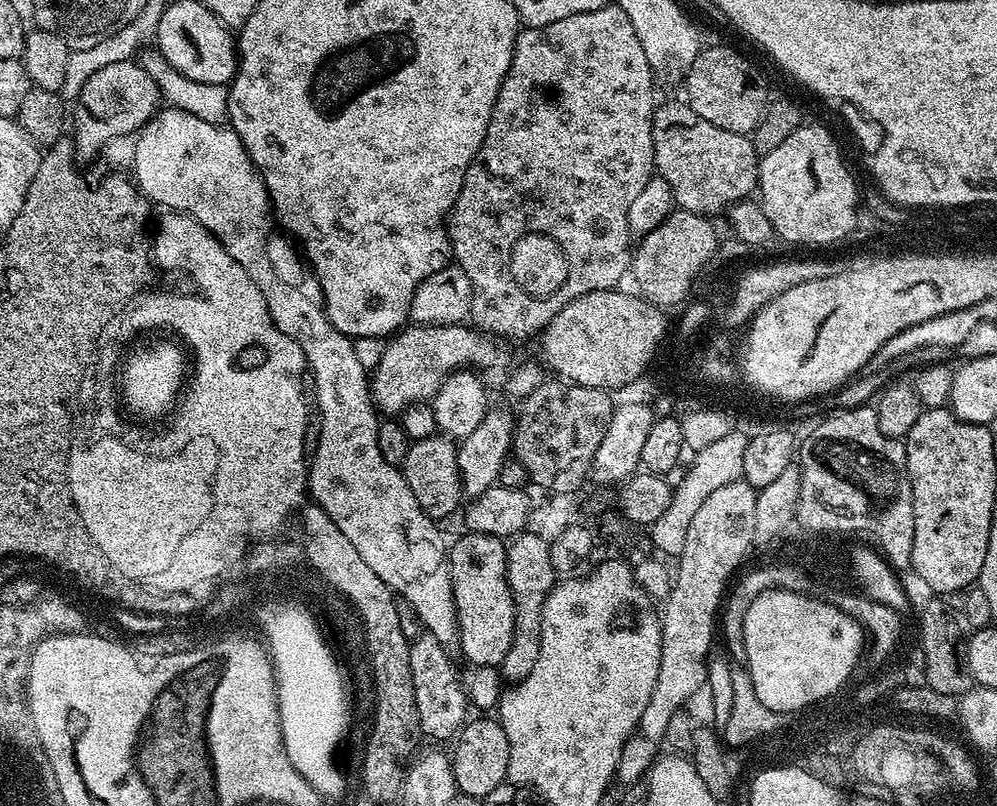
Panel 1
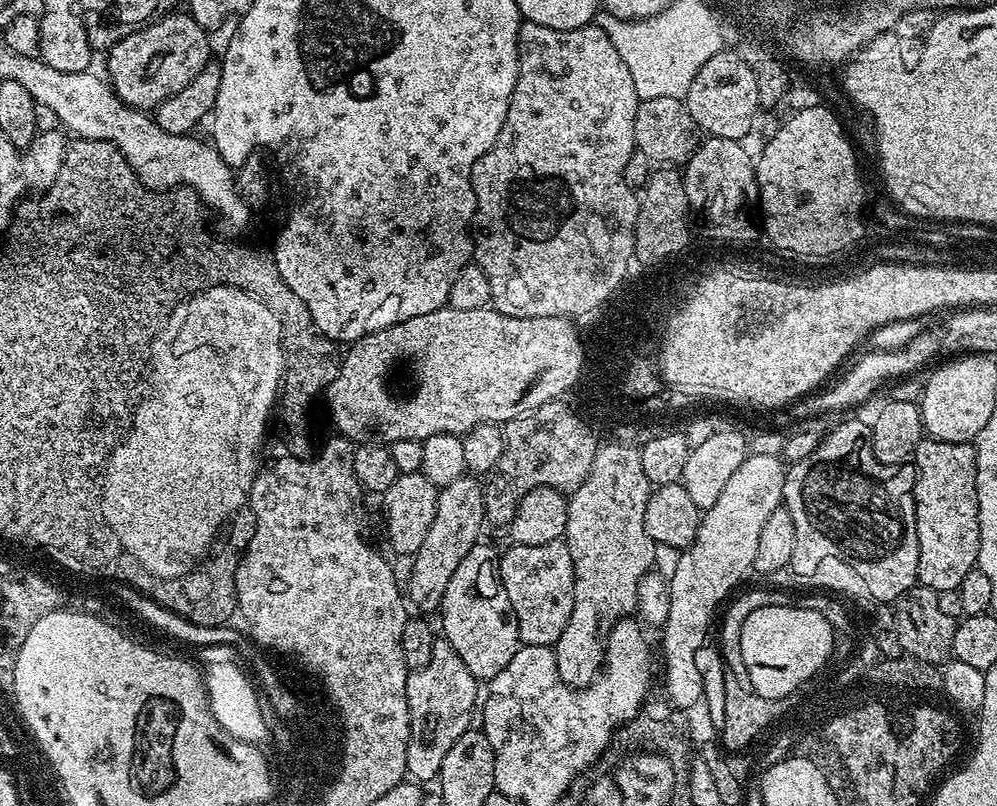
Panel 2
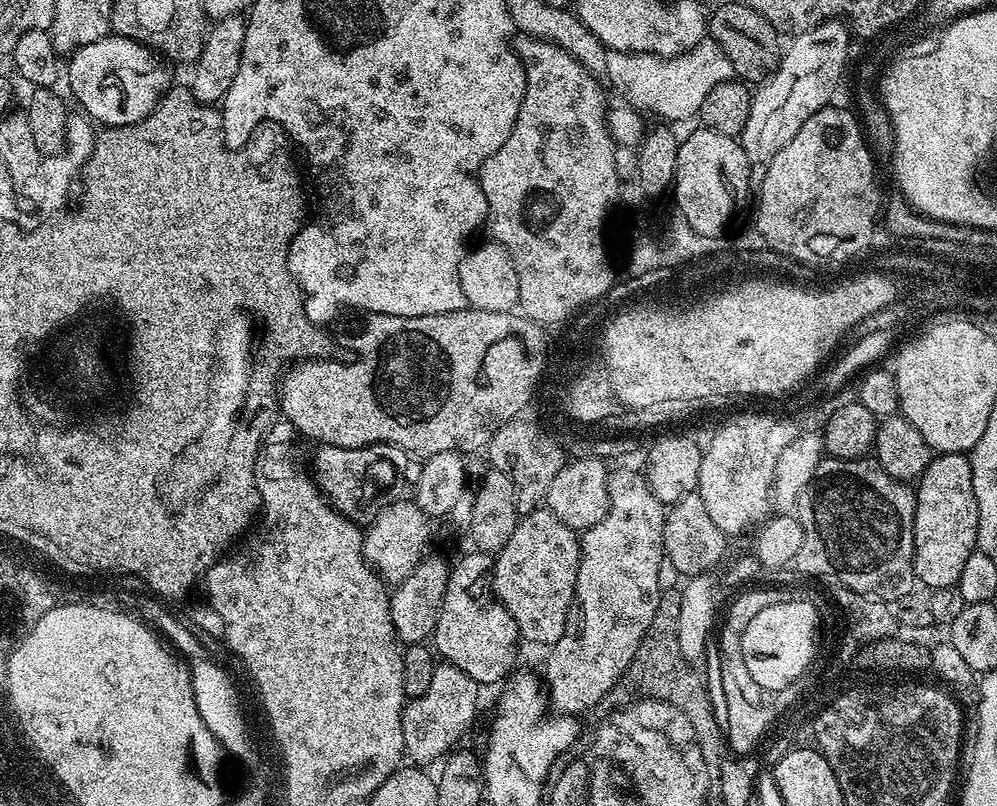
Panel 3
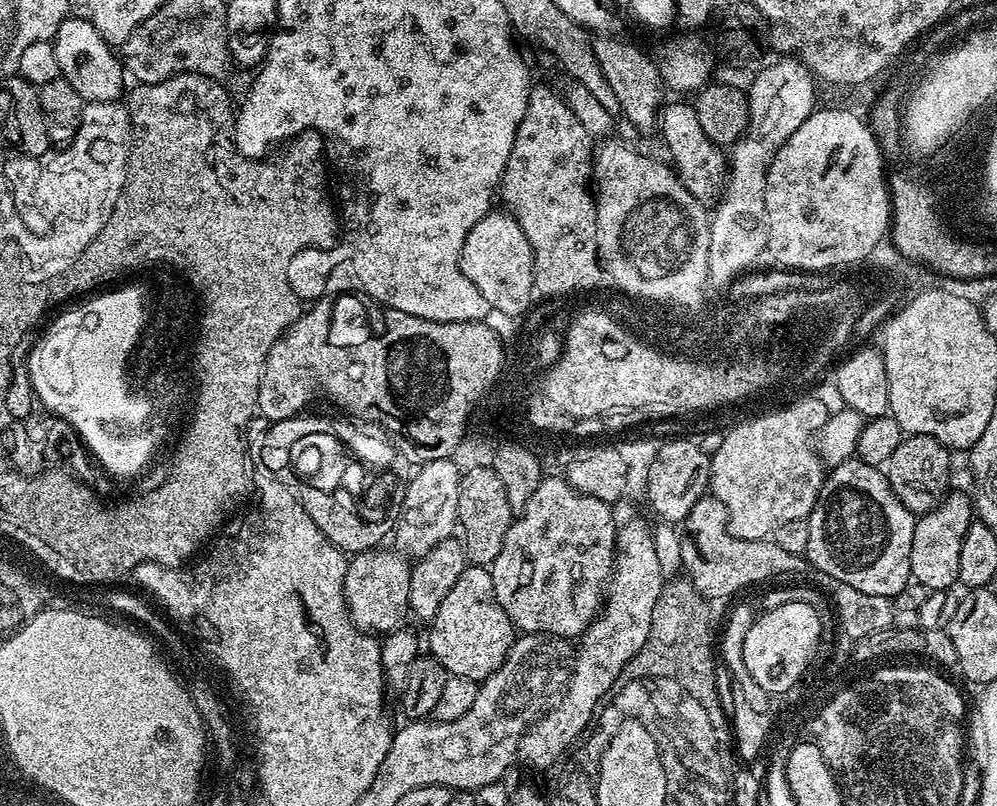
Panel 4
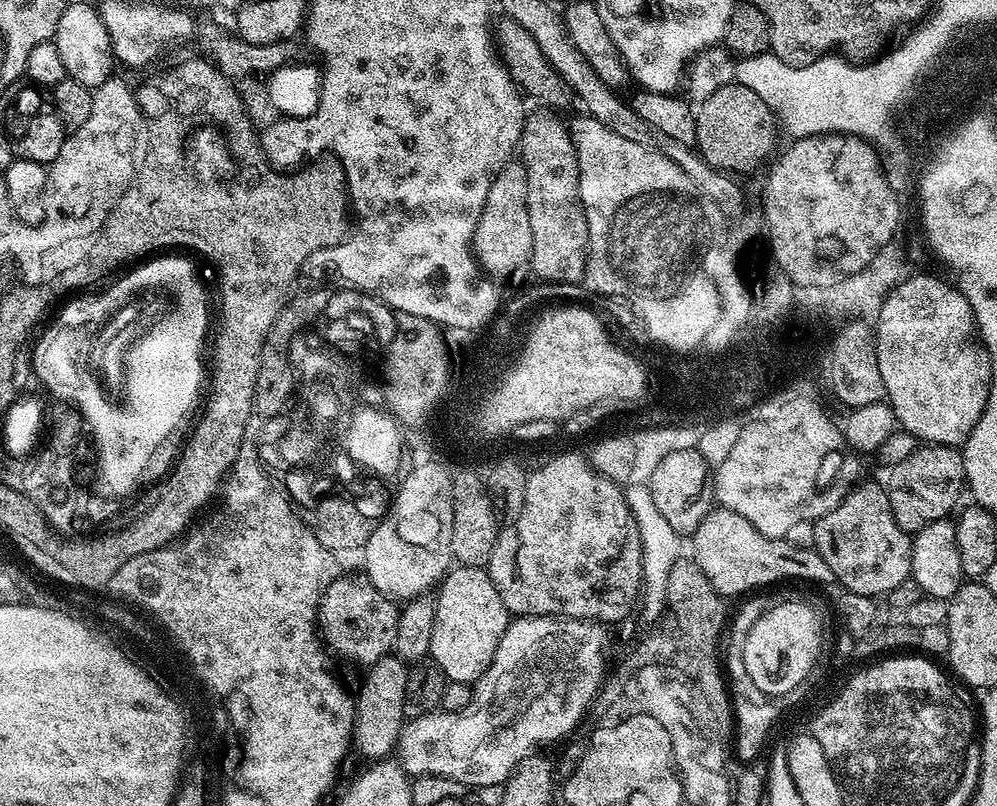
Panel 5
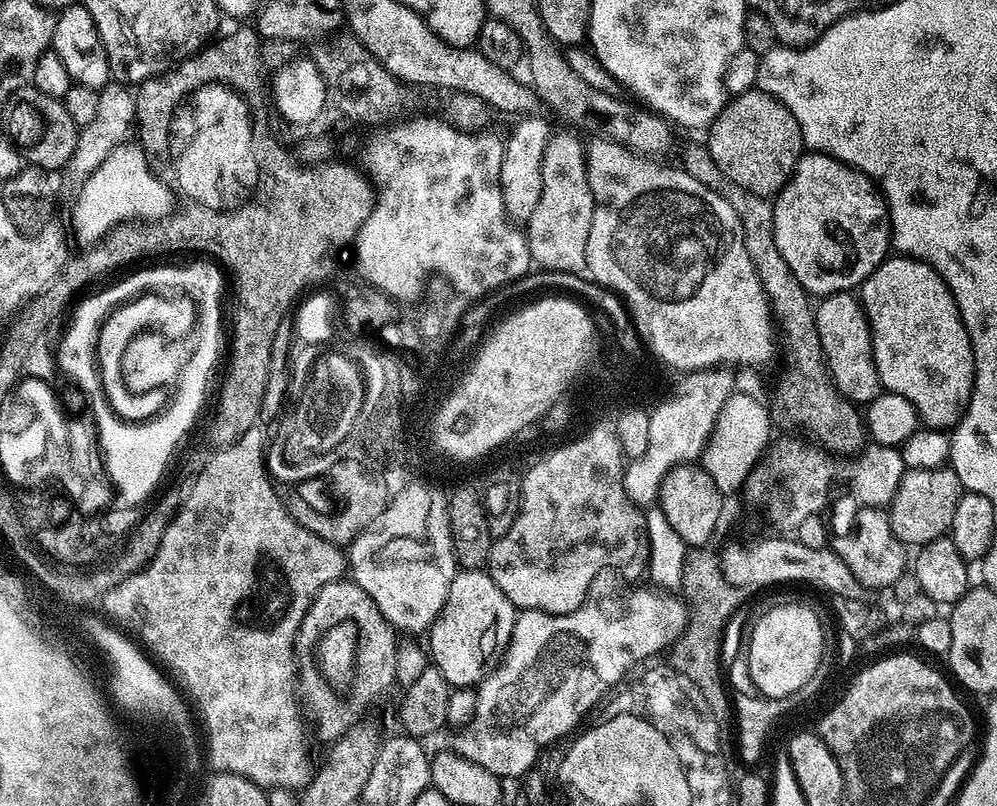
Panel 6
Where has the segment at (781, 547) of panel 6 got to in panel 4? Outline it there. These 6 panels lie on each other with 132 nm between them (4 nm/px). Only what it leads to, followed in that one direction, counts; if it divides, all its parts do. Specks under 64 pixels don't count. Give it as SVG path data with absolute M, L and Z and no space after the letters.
M705 494L698 498L698 502L694 502L694 510L690 510L686 527L693 549L690 546L682 548L682 568L687 579L709 602L724 600L771 576L780 576L788 571L796 572L802 564L801 557L786 554L786 550L779 549L770 538L748 541L746 538L735 537L728 529L726 506L711 494Z

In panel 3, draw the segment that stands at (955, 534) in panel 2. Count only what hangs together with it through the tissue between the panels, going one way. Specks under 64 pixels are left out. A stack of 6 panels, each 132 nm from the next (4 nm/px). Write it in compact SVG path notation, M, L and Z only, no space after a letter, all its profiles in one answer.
M942 452L932 460L915 485L914 554L912 571L923 587L955 589L970 554L978 545L978 498L974 498L972 461L963 452Z

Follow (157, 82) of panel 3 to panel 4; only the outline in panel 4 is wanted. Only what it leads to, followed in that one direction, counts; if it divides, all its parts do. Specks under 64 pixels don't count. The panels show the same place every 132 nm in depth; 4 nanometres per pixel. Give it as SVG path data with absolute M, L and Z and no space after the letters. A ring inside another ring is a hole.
M72 14L58 26L56 36L51 40L54 55L58 58L61 77L78 90L85 102L119 101L125 91L124 80L120 77L120 60L113 49L100 37L98 30L90 26L81 16ZM124 88L124 89L123 89ZM120 91L121 96L120 96Z

